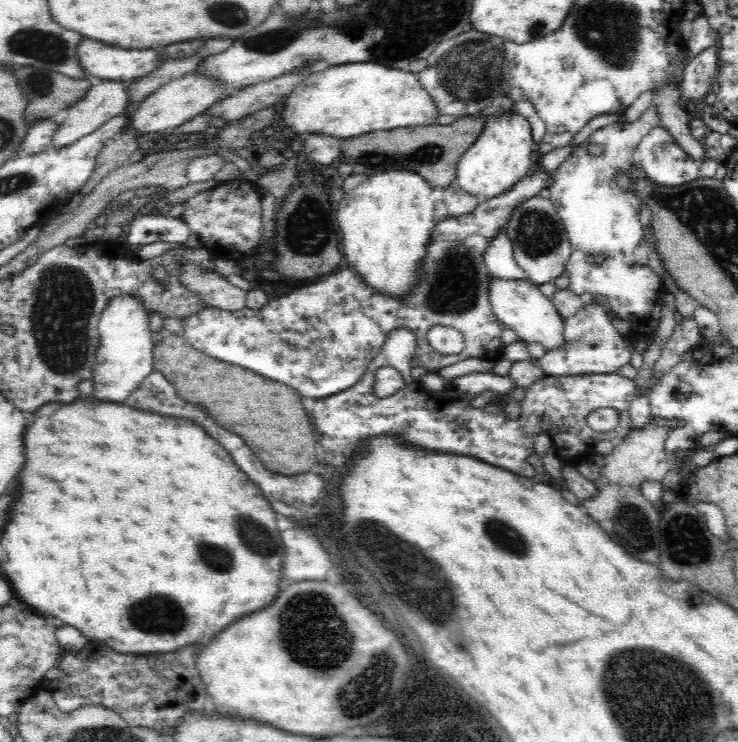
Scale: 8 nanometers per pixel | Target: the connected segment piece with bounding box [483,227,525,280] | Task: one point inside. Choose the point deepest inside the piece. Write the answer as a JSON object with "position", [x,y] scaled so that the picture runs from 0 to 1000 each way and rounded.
{"position":[675,348]}

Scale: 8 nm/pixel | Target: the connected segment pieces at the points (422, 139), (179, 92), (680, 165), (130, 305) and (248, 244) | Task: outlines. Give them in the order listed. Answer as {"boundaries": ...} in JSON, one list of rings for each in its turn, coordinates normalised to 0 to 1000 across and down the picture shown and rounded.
{"boundaries":[[[[645,152],[644,155],[623,158],[615,162],[615,164],[606,168],[569,168],[569,170],[557,170],[557,171],[545,171],[537,173],[528,177],[512,177],[512,178],[501,178],[501,181],[495,181],[491,183],[482,183],[482,186],[474,186],[474,189],[466,189],[462,199],[462,205],[466,205],[466,210],[463,210],[463,218],[469,218],[477,222],[478,235],[495,235],[499,237],[507,237],[508,233],[515,232],[526,232],[526,229],[554,229],[556,232],[565,232],[569,237],[576,239],[579,245],[589,255],[589,253],[604,253],[612,244],[617,243],[617,226],[623,216],[623,212],[642,194],[642,190],[656,178],[656,170],[659,170],[659,155],[650,155]]],[[[257,97],[243,108],[236,108],[224,116],[220,116],[209,127],[199,129],[178,151],[179,175],[184,181],[206,181],[206,178],[220,178],[220,175],[232,175],[236,171],[249,167],[262,156],[275,152],[285,146],[289,137],[306,129],[298,112],[290,112],[278,102],[270,102],[264,97]]],[[[897,168],[882,173],[862,198],[867,224],[892,249],[920,252],[949,240],[949,218],[935,214]]],[[[165,395],[148,402],[137,420],[131,439],[136,461],[131,466],[131,491],[125,509],[129,512],[129,528],[125,535],[146,542],[168,542],[175,531],[207,500],[207,466],[205,457],[206,443],[202,437],[206,431],[195,406],[179,395]]],[[[336,241],[295,245],[285,256],[252,270],[252,283],[244,295],[255,302],[260,314],[268,315],[271,329],[285,344],[322,354],[327,349],[341,346],[351,333],[356,310],[355,265],[352,253]]]]}

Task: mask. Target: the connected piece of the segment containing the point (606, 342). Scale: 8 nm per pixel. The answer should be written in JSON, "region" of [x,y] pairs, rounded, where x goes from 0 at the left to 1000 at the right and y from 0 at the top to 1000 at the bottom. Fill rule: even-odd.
{"region":[[[806,402],[804,408],[790,412],[789,418],[780,420],[778,426],[763,430],[763,462],[759,469],[741,472],[738,478],[732,482],[729,492],[734,495],[737,504],[753,507],[791,507],[791,505],[818,505],[835,503],[843,493],[854,491],[854,477],[856,472],[851,468],[854,458],[851,453],[841,450],[829,434],[818,425],[817,408]]]}

